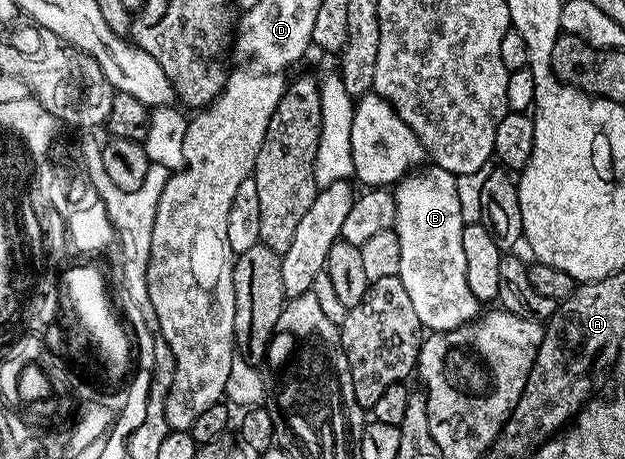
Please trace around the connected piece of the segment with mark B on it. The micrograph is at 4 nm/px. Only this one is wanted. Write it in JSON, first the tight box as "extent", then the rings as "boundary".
{"extent":[394,164,482,332],"boundary":[[[428,164],[417,169],[411,176],[400,179],[394,190],[394,229],[398,236],[398,249],[402,252],[402,257],[398,260],[398,277],[402,280],[402,288],[406,288],[406,293],[414,304],[414,313],[418,315],[421,327],[428,332],[453,330],[476,321],[482,314],[482,303],[474,296],[474,292],[470,292],[466,284],[466,252],[462,252],[462,232],[466,224],[462,220],[462,208],[458,204],[456,180],[457,175],[446,172],[446,168]]]}

